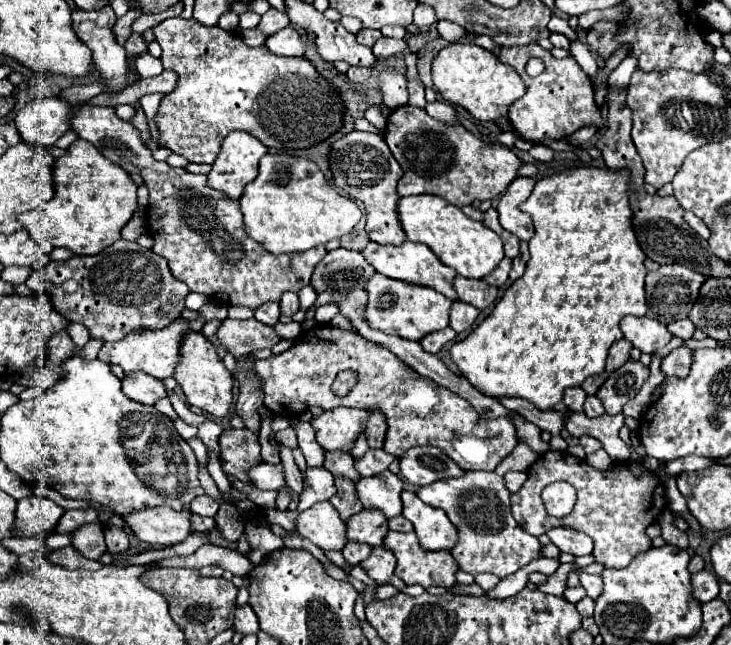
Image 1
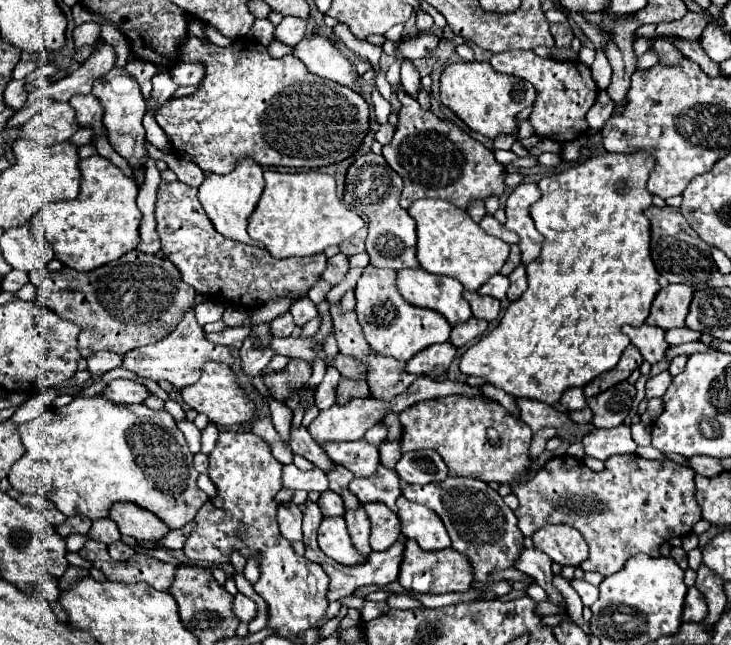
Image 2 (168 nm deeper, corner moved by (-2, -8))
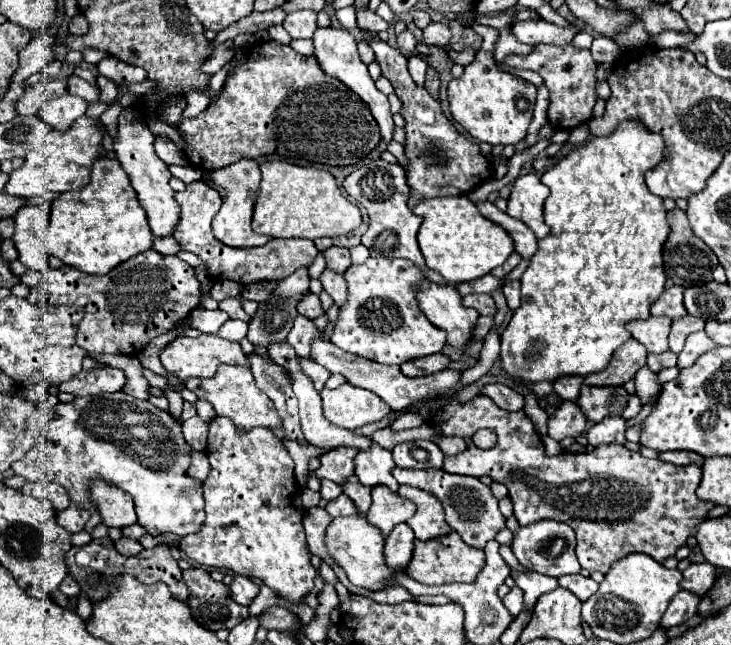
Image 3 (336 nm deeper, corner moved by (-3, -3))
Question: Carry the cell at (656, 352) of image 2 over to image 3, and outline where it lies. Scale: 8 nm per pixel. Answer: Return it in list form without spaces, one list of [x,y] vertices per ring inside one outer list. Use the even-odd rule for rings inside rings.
[[[650,316],[648,320],[632,320],[626,324],[626,330],[646,346],[652,354],[662,354],[668,350],[668,332],[670,318],[666,316]]]

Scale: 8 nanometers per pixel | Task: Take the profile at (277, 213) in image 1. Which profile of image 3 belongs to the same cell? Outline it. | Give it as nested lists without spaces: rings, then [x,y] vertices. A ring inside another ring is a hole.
[[[273,159],[260,164],[262,182],[254,204],[252,228],[258,234],[272,238],[334,238],[348,234],[362,224],[362,214],[356,204],[346,200],[338,190],[334,176],[314,166],[296,166],[284,160]]]

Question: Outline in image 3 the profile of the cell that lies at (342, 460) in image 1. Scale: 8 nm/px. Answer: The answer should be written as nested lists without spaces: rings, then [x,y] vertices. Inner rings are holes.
[[[252,354],[248,360],[250,360],[250,368],[252,368],[258,388],[270,396],[270,400],[274,402],[282,418],[282,428],[284,428],[286,438],[296,440],[298,444],[306,444],[298,416],[296,416],[298,412],[296,396],[292,392],[290,380],[284,376],[284,370],[278,364],[272,364],[270,360],[258,354]]]

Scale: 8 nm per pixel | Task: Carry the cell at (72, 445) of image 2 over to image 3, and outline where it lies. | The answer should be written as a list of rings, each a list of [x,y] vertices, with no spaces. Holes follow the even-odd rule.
[[[126,392],[108,394],[108,396],[84,396],[74,402],[63,403],[52,399],[49,395],[42,404],[34,404],[40,410],[38,416],[38,440],[28,450],[28,454],[10,464],[14,474],[30,480],[30,482],[56,482],[66,488],[70,500],[80,504],[90,512],[90,520],[84,526],[86,532],[92,532],[96,524],[100,524],[100,514],[96,502],[90,498],[90,484],[94,480],[102,480],[110,486],[122,488],[128,492],[136,504],[138,524],[148,528],[152,536],[162,532],[172,532],[178,536],[186,536],[200,530],[204,522],[204,498],[202,498],[202,482],[188,476],[188,468],[192,462],[192,448],[186,444],[182,436],[182,426],[168,412],[156,408],[148,400],[138,400],[128,396]]]

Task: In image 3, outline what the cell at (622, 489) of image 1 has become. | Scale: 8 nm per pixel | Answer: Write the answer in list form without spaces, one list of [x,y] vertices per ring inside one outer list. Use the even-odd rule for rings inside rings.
[[[480,394],[468,402],[448,400],[446,406],[434,416],[430,416],[430,426],[438,436],[460,436],[466,442],[466,450],[448,456],[444,460],[444,472],[450,474],[466,474],[466,476],[490,476],[494,482],[500,482],[508,488],[508,496],[514,502],[514,516],[520,526],[528,526],[532,522],[550,518],[566,522],[574,528],[580,550],[576,552],[578,562],[588,572],[606,574],[612,564],[632,552],[644,552],[652,556],[656,562],[664,562],[668,556],[686,544],[688,536],[696,534],[700,522],[706,520],[708,510],[714,504],[706,504],[696,498],[696,488],[700,484],[702,470],[698,464],[674,466],[662,460],[644,458],[640,452],[632,452],[620,444],[602,444],[592,452],[562,452],[556,456],[544,454],[544,444],[538,432],[532,426],[532,420],[524,412],[508,412],[498,408],[488,396]],[[480,428],[492,428],[497,435],[497,443],[492,450],[480,450],[472,444],[472,434]]]

